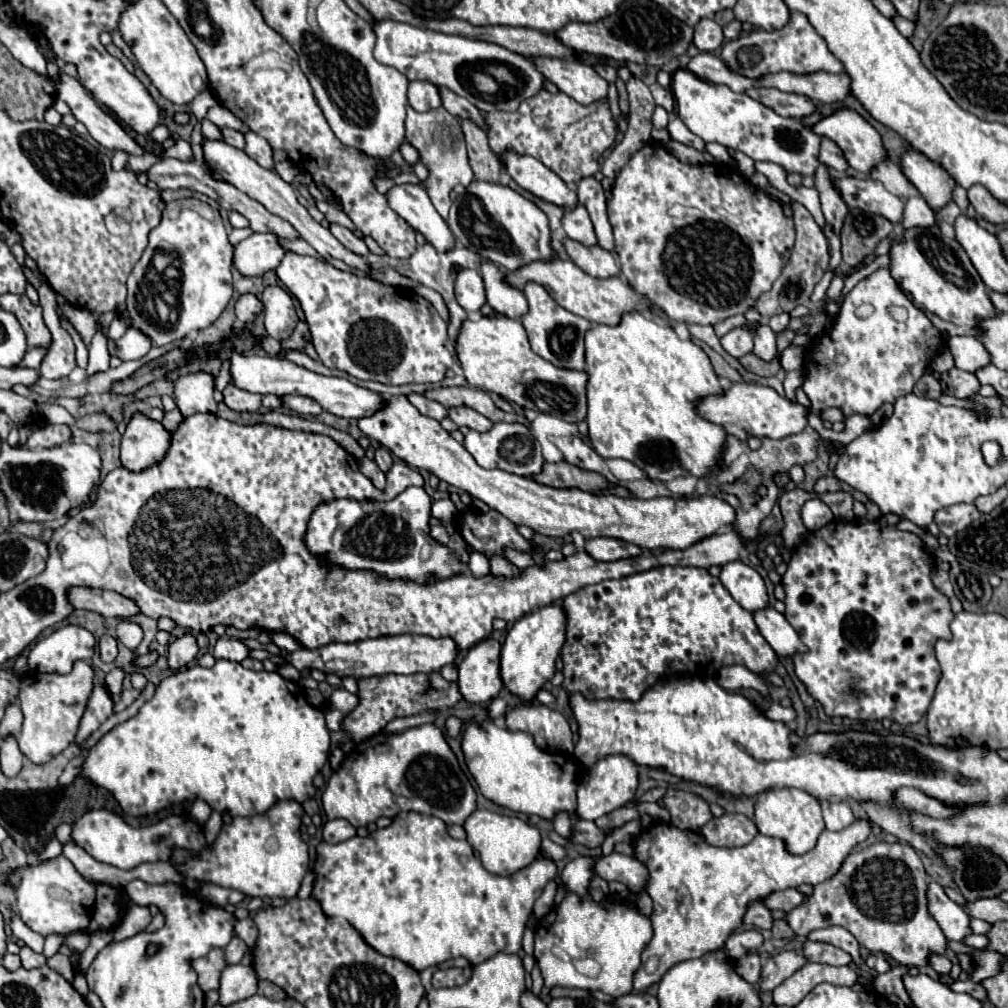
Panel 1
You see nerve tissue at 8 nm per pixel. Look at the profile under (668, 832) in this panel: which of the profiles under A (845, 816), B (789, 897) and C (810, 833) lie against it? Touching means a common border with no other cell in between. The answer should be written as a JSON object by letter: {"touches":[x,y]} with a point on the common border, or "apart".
{"A":{"touches":[841,828]},"B":{"touches":[776,890]},"C":{"touches":[785,842]}}

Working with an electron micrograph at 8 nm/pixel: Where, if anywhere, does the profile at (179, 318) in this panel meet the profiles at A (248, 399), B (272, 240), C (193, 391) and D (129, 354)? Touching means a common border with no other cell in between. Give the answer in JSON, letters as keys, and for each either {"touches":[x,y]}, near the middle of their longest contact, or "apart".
{"A":"apart","B":{"touches":[232,258]},"C":"apart","D":{"touches":[144,332]}}

